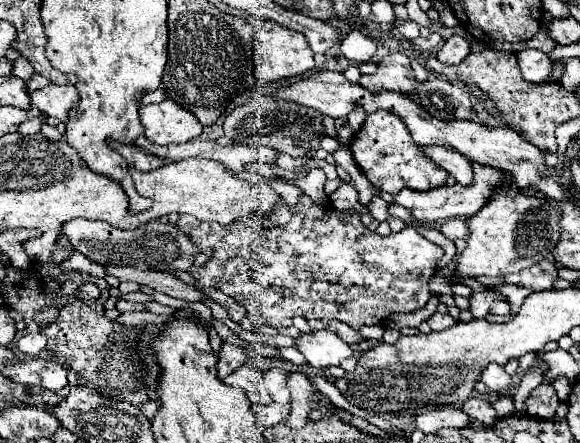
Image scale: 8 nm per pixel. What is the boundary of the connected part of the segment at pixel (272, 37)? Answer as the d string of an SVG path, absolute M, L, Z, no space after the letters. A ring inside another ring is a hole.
M263 19L255 33L255 77L265 83L273 83L287 77L297 77L315 67L313 51L309 49L305 37L297 31L291 31L275 21Z

